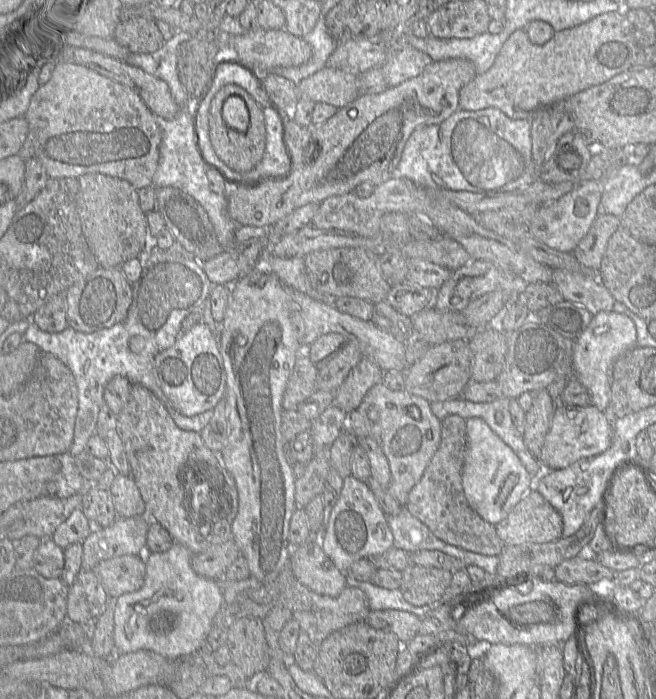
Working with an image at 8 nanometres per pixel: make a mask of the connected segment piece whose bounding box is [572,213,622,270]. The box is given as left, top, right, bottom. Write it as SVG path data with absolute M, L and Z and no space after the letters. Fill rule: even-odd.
M600 213L586 236L573 250L573 255L584 266L600 270L608 240L621 227L621 218Z

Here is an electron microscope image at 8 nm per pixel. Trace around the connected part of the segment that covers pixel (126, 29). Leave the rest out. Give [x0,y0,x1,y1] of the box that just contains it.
[113,16,165,53]

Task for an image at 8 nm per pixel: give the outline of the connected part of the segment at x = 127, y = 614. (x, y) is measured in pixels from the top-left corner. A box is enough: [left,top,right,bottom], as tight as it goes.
[113,543,223,659]

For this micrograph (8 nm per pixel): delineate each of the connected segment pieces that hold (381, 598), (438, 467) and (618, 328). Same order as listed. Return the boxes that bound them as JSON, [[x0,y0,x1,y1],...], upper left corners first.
[[346,574,434,619],[405,415,504,556],[574,311,637,412]]

